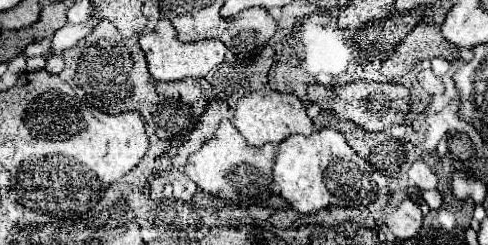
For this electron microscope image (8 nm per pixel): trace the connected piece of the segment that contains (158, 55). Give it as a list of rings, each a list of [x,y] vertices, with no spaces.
[[[168,20],[158,22],[158,26],[152,32],[142,34],[140,46],[146,54],[150,74],[160,82],[172,82],[172,80],[184,80],[184,78],[202,78],[214,66],[218,66],[218,62],[222,62],[226,56],[226,46],[220,40],[206,39],[200,40],[200,42],[190,42],[190,44],[178,42],[176,32]]]

